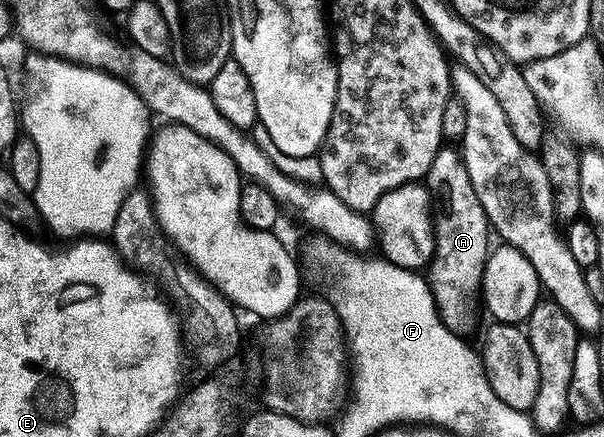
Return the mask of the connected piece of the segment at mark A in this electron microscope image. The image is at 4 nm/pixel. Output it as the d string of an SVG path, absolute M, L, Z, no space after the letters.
M442 146L430 162L426 187L434 197L434 234L436 245L432 263L426 269L426 279L432 297L440 311L442 322L451 332L460 334L472 318L472 294L480 287L484 267L488 261L490 227L486 210L474 194L474 182L466 170L466 162L459 151L452 146Z

